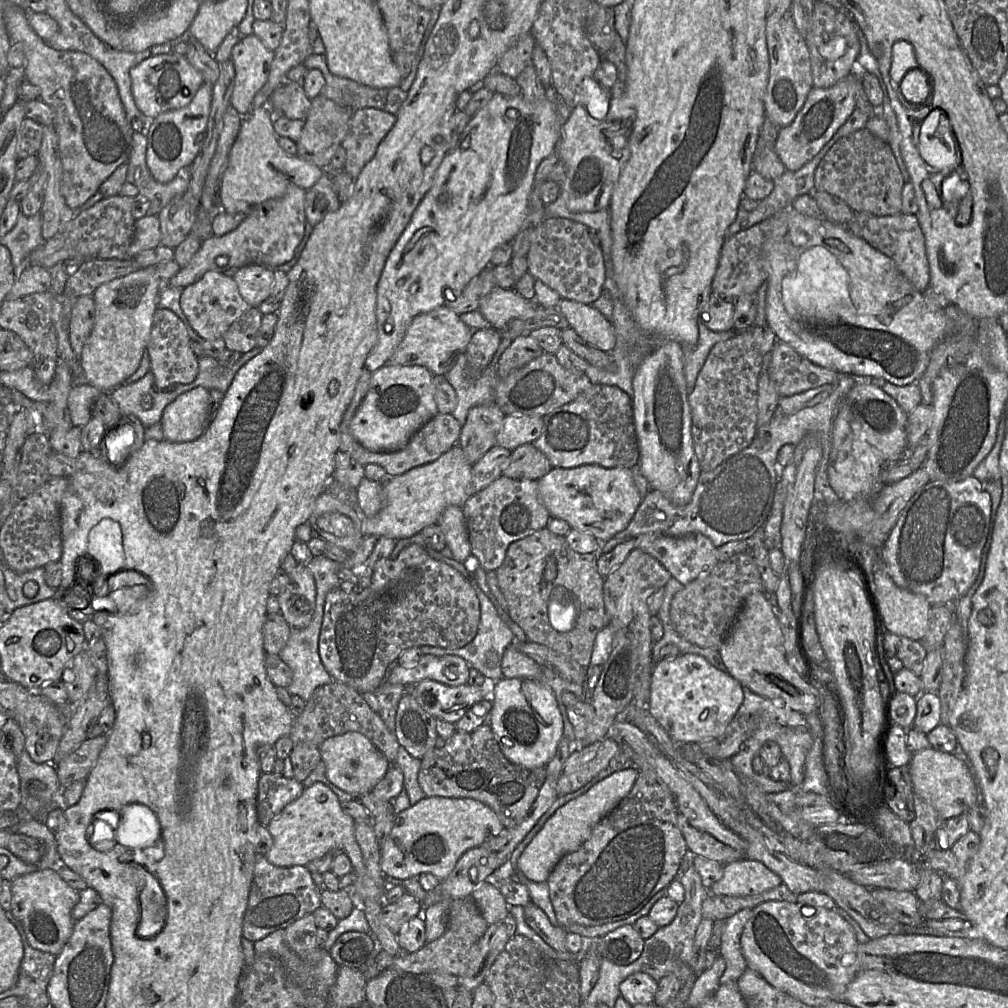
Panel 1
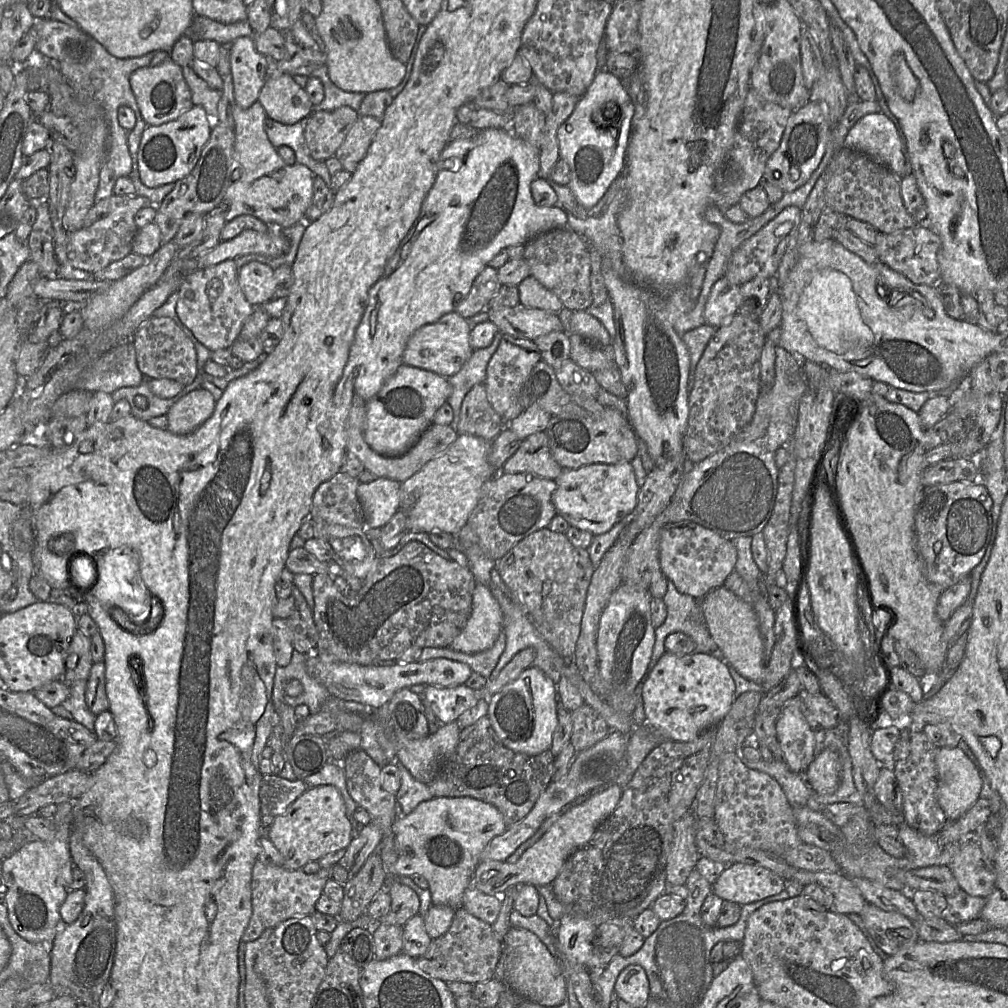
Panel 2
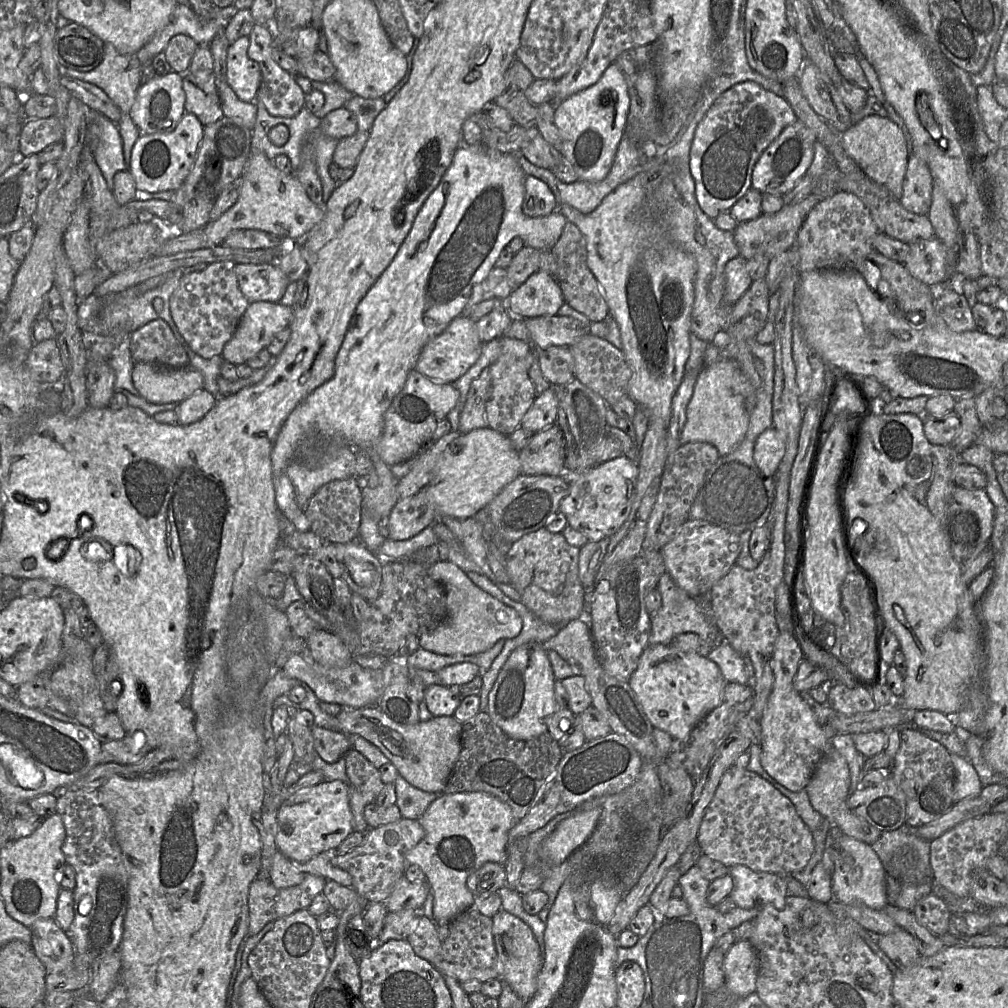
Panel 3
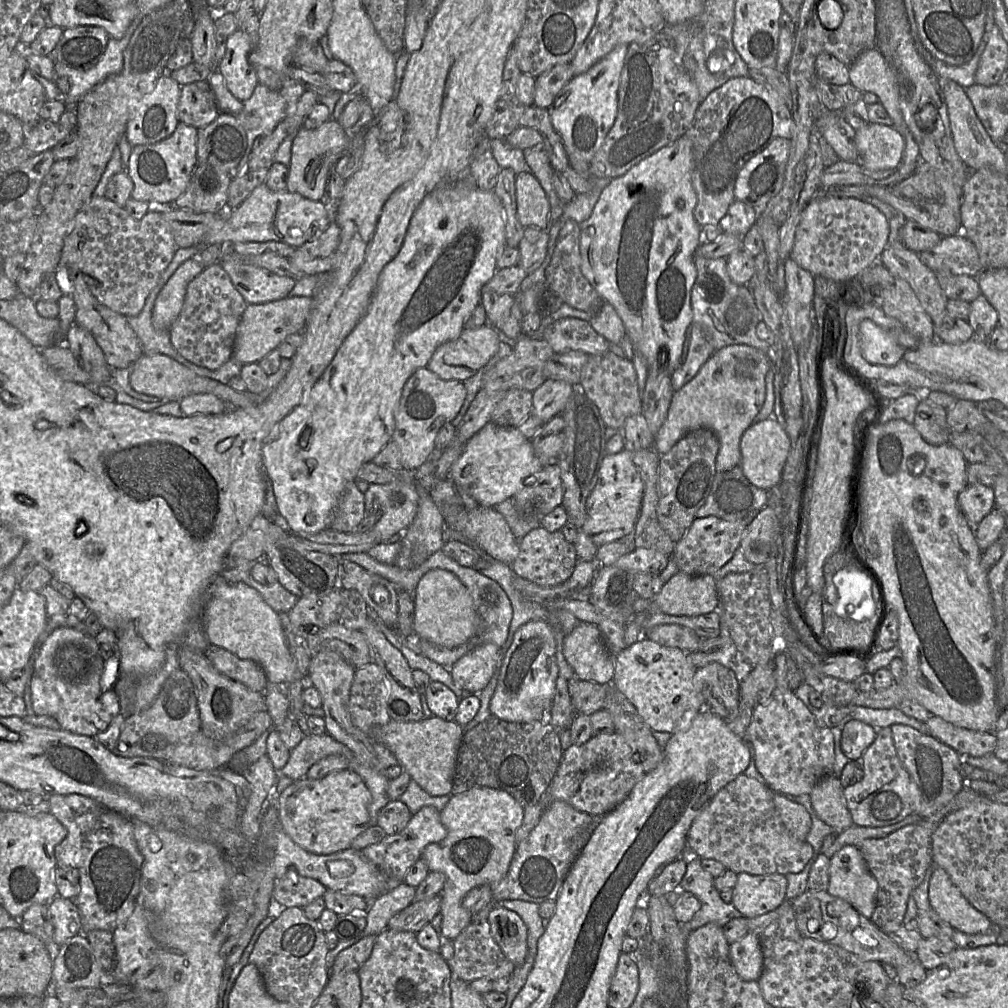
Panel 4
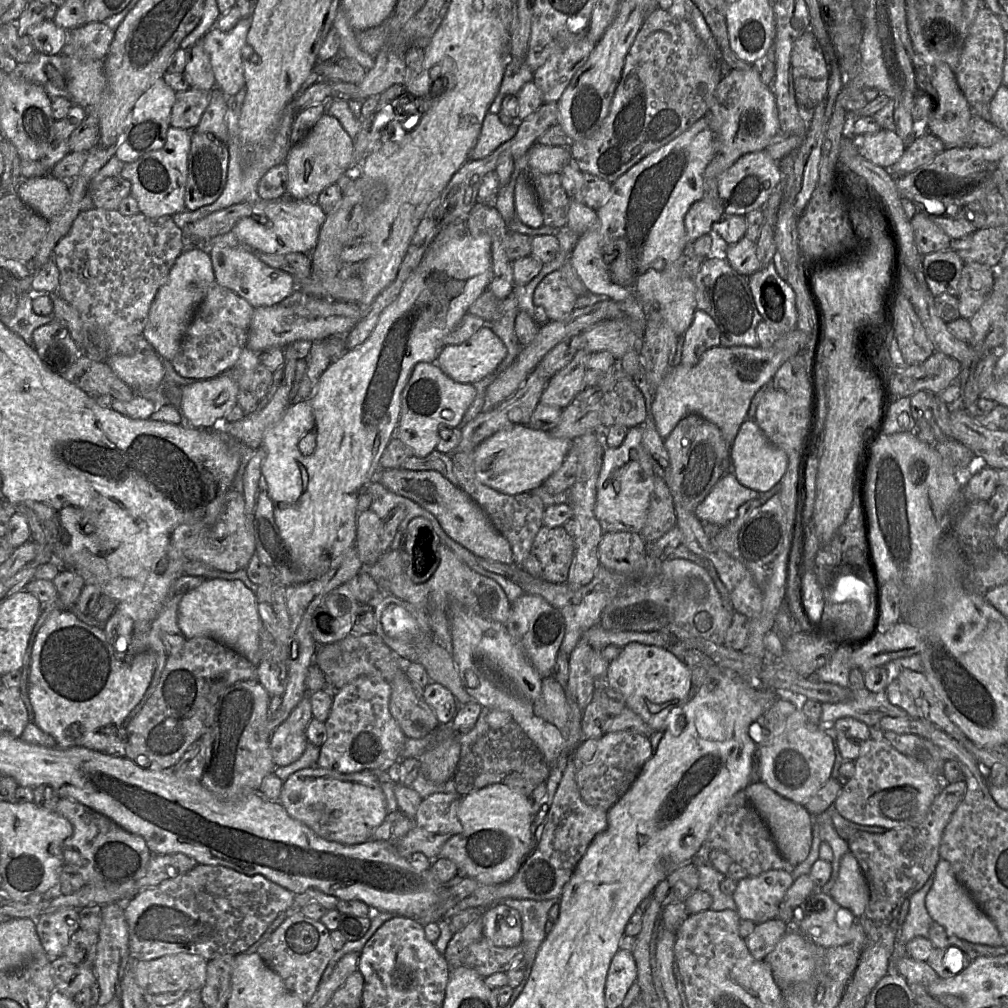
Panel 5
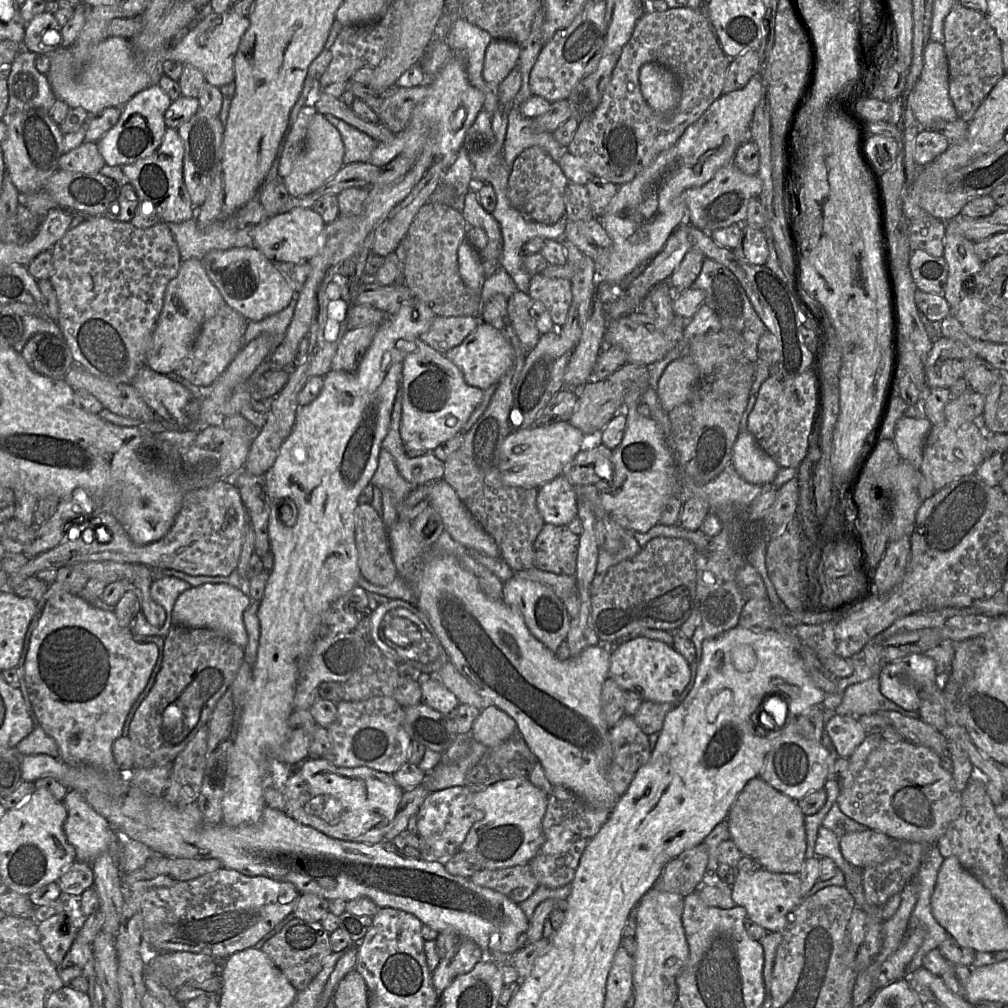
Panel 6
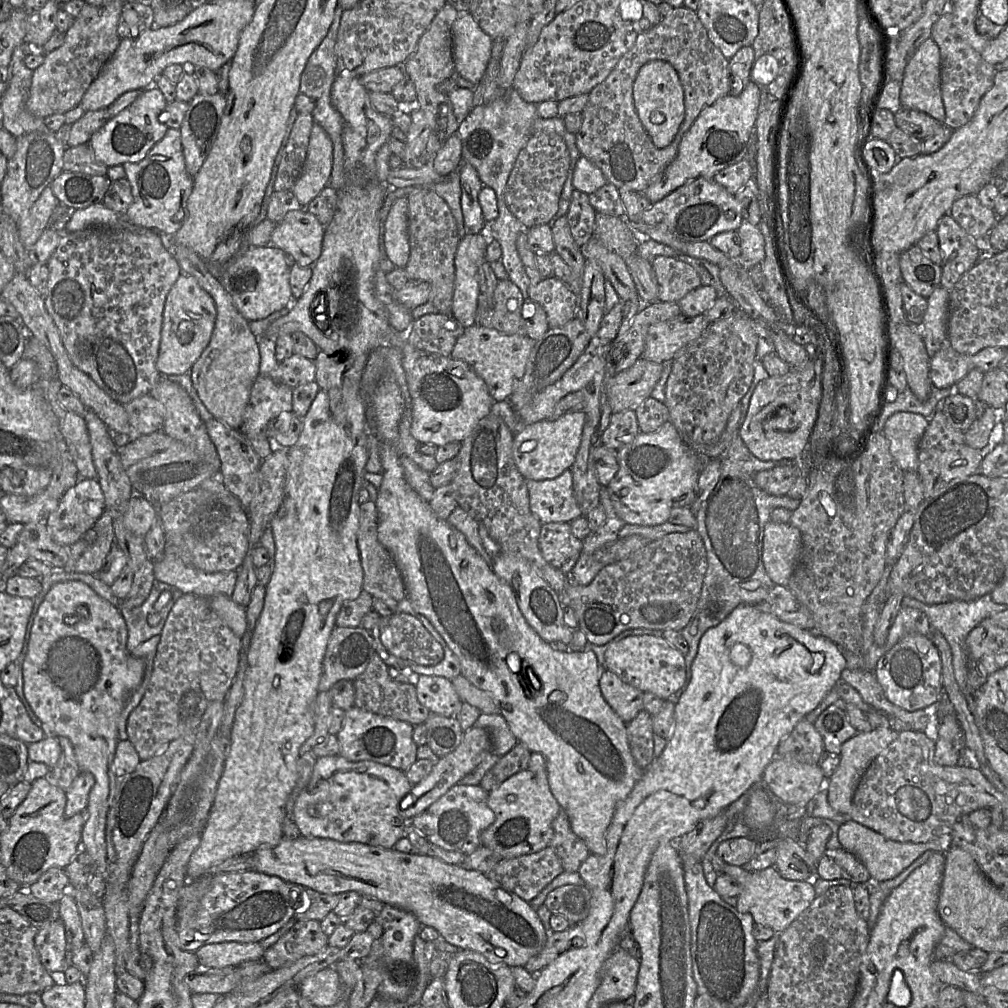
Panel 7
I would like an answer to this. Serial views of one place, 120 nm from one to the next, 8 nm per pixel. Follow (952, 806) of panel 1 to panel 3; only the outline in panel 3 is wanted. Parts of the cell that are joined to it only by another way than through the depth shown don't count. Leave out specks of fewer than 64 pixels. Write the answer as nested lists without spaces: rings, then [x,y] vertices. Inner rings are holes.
[[[951,754],[951,760],[955,769],[954,803],[980,796],[983,786],[971,762],[956,754]]]

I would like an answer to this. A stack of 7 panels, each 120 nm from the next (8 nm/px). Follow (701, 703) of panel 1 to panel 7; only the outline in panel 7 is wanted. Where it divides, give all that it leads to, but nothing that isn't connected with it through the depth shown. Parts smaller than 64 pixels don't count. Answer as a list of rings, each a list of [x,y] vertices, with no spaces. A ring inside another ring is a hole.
[[[628,636],[612,644],[604,655],[604,669],[615,673],[624,682],[644,693],[668,700],[683,685],[686,679],[684,655],[662,636]]]

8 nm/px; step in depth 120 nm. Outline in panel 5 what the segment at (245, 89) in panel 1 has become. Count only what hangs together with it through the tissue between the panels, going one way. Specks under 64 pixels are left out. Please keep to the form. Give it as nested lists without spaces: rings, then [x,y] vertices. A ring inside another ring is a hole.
[[[242,18],[228,32],[213,27],[201,38],[210,58],[215,88],[219,88],[226,96],[237,94],[245,86],[241,51],[250,26],[250,19]]]

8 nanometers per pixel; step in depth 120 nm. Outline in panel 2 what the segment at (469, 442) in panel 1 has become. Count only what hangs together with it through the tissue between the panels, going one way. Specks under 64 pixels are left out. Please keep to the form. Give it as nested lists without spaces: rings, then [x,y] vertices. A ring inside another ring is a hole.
[[[485,382],[474,385],[462,402],[458,435],[473,435],[492,442],[505,425],[489,402]]]

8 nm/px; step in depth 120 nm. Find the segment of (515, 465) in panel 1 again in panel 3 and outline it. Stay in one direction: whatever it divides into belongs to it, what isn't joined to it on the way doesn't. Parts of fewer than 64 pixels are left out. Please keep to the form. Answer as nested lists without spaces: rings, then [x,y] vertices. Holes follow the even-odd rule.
[[[557,424],[535,433],[519,452],[521,472],[525,475],[565,475],[566,442]]]

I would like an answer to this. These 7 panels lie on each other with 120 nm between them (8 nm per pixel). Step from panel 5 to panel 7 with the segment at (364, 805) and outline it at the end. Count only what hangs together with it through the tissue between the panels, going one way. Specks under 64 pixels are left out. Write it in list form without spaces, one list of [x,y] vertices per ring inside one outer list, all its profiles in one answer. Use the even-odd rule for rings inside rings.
[[[340,755],[322,756],[317,758],[309,783],[295,801],[293,817],[301,835],[305,837],[393,848],[408,823],[399,813],[399,804],[412,787],[405,772],[397,768],[369,760],[351,762]]]

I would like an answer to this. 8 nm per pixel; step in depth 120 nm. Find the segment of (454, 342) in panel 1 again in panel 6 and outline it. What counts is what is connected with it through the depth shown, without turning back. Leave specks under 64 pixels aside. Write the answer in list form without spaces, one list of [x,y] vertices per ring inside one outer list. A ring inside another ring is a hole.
[[[482,321],[459,345],[448,350],[445,356],[458,367],[467,384],[481,390],[497,384],[514,361],[510,343],[497,329]]]

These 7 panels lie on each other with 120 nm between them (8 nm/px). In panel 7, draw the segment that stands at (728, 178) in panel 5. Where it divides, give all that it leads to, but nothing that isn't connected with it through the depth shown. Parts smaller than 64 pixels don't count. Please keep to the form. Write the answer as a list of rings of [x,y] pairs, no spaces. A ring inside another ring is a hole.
[[[699,177],[677,188],[646,210],[642,222],[648,225],[664,224],[678,239],[697,242],[709,241],[718,233],[738,230],[744,221],[742,204],[712,178]]]

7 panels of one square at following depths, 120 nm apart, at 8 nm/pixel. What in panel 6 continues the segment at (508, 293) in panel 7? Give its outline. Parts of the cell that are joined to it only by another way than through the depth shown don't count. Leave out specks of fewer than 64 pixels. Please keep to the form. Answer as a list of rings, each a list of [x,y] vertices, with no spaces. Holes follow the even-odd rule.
[[[519,290],[507,299],[507,311],[511,324],[526,353],[536,346],[541,336],[529,313],[534,301],[528,294]]]

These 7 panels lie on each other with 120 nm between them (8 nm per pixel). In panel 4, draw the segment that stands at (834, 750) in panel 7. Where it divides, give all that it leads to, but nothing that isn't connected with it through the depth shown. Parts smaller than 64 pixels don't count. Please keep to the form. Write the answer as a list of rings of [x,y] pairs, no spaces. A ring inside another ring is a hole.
[[[851,720],[842,727],[841,749],[847,758],[859,759],[874,742],[877,731],[874,727],[859,720]]]

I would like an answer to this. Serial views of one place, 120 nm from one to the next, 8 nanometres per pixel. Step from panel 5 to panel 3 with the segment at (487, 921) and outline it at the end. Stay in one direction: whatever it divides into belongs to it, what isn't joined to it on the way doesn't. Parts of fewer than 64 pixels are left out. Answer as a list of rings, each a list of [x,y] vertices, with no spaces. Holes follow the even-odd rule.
[[[500,910],[492,917],[492,932],[499,959],[499,975],[513,991],[528,1002],[537,991],[538,975],[543,967],[544,955],[531,928],[520,918]]]

